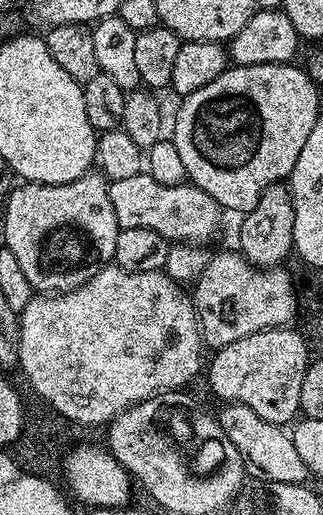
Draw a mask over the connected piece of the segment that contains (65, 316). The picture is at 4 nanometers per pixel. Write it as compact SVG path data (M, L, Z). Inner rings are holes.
M114 266L103 268L88 284L73 289L72 292L60 292L58 294L32 295L29 306L19 313L19 362L18 367L23 368L31 388L47 404L52 404L61 415L75 424L100 424L106 425L114 420L117 414L121 414L126 408L147 400L150 396L156 396L158 392L170 392L182 389L195 375L200 375L199 348L201 349L201 337L199 335L199 318L195 315L195 305L192 297L185 293L184 285L168 278L166 271L161 272L126 272Z

